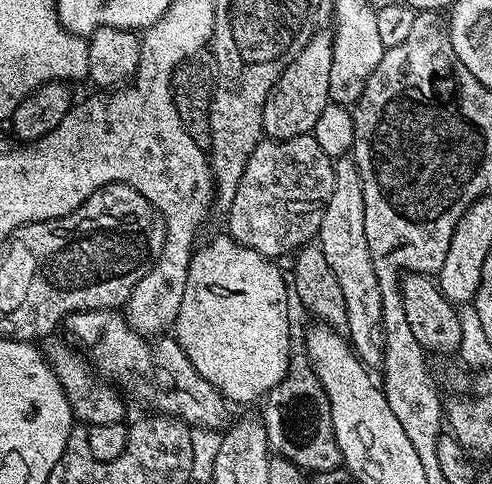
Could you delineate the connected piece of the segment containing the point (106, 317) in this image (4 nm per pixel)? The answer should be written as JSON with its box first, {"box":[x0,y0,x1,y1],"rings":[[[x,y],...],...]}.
{"box":[64,310,231,430],"rings":[[[118,310],[74,312],[66,317],[64,328],[70,331],[69,339],[79,349],[84,350],[89,363],[103,377],[109,378],[115,385],[120,386],[127,397],[154,400],[155,406],[158,407],[155,409],[159,413],[173,414],[194,428],[222,430],[231,423],[231,401],[221,396],[204,378],[200,378],[192,362],[188,362],[177,339],[166,338],[170,340],[161,341],[163,342],[161,360],[150,345],[153,343],[147,337],[141,336],[126,320],[125,315]]]}

